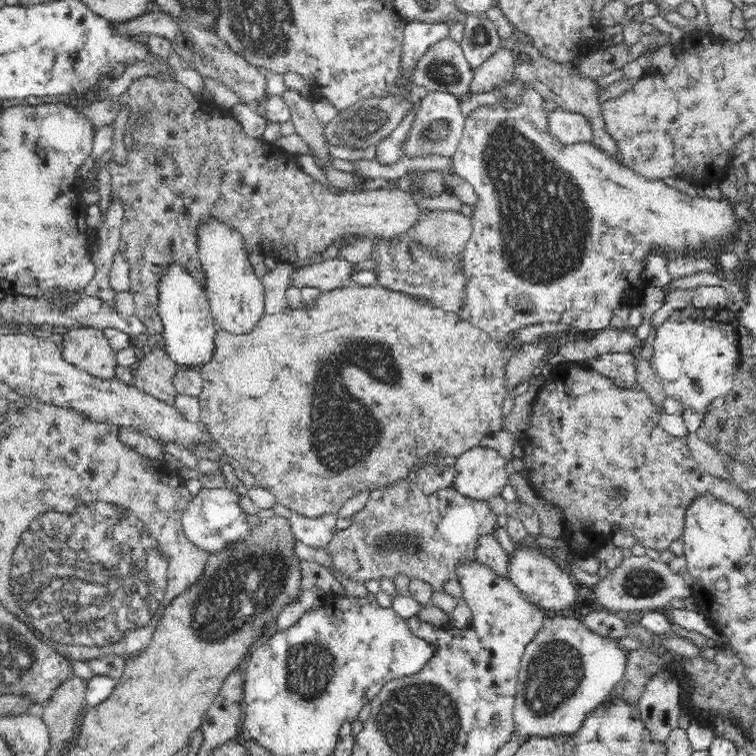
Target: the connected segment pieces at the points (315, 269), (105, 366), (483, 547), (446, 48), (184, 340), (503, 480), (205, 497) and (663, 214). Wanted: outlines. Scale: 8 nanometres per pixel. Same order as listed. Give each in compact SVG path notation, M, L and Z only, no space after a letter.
M328 259L321 263L294 269L291 286L301 289L303 286L313 286L321 291L331 291L351 285L352 276L358 272L358 262L344 259Z
M94 328L70 330L62 344L65 360L100 379L116 380L116 352L102 331Z
M494 533L478 538L476 544L476 560L482 566L487 566L498 578L510 580L510 560L508 553L496 539Z
M446 38L434 43L422 56L414 72L414 81L428 91L440 89L461 98L469 91L475 69L466 58L462 45Z
M170 266L160 280L160 318L164 324L164 352L171 362L183 370L200 370L215 356L218 328L209 311L204 289L179 266Z
M476 447L462 454L454 468L453 488L463 497L487 502L507 485L508 463L487 447Z
M203 488L189 502L181 517L185 535L205 551L218 550L226 543L248 536L249 523L238 505L239 495L230 488Z
M536 92L528 94L528 100L524 100L522 108L513 110L513 105L503 105L496 108L488 106L478 108L465 119L465 128L461 133L460 142L456 152L453 154L454 172L463 176L472 186L475 192L475 201L471 204L472 214L468 217L469 235L463 246L462 258L455 263L456 273L461 277L461 298L458 298L458 308L456 310L460 319L468 324L486 332L492 339L501 342L511 331L527 328L530 325L548 322L564 323L571 325L579 333L589 330L600 330L611 328L614 310L637 306L644 294L644 290L650 287L648 279L648 264L652 256L659 256L663 264L668 258L682 257L695 252L725 252L724 250L738 250L742 244L741 218L736 214L736 203L730 197L718 196L718 198L708 198L704 195L690 197L680 193L677 189L671 188L663 181L648 180L639 176L633 170L613 160L606 158L594 146L588 143L578 143L564 145L548 132L546 117L540 102L543 102Z

